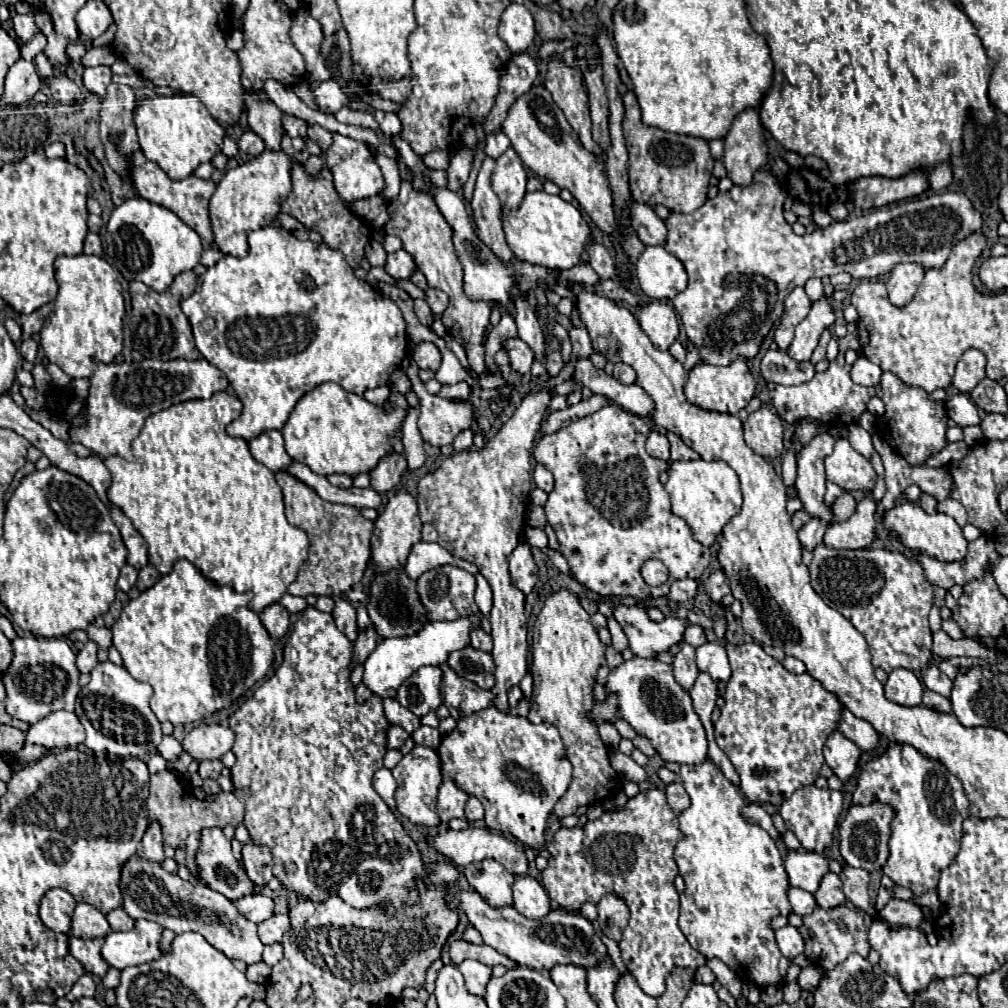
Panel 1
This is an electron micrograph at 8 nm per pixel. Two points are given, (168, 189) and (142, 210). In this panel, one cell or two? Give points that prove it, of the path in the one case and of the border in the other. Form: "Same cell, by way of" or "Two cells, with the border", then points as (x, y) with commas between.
Two cells, with the border (136, 195), (152, 203), (167, 207), (176, 215), (179, 215), (180, 219), (183, 219), (184, 223), (187, 223), (188, 227), (194, 229), (199, 235)

